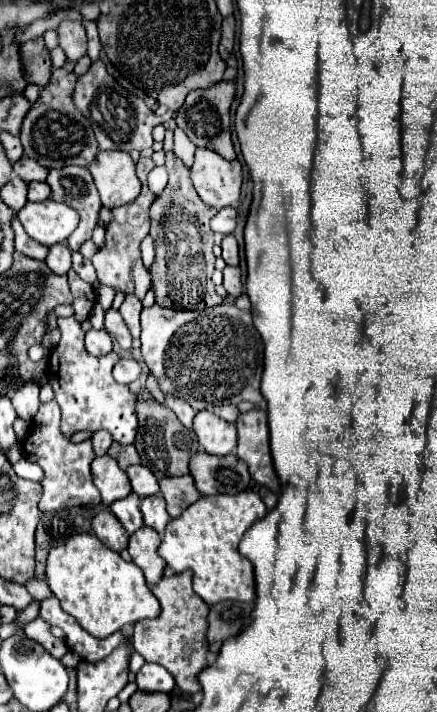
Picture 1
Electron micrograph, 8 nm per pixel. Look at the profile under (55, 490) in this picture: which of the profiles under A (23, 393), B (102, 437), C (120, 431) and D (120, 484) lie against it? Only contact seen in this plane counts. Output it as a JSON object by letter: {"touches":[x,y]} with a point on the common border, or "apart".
{"A":{"touches":[36,412]},"B":{"touches":[91,447]},"C":{"touches":[60,419]},"D":{"touches":[93,482]}}

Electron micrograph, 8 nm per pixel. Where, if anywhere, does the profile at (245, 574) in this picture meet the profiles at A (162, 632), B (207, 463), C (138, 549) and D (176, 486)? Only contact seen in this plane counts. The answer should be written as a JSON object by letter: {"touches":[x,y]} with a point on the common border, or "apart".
{"A":{"touches":[192,585]},"B":{"touches":[226,493]},"C":{"touches":[159,554]},"D":{"touches":[186,508]}}

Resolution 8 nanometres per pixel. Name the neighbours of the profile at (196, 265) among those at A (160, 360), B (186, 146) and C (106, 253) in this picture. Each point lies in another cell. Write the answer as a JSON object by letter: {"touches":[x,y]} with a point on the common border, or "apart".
{"A":{"touches":[187,309]},"B":{"touches":[179,159]},"C":{"touches":[149,214]}}

